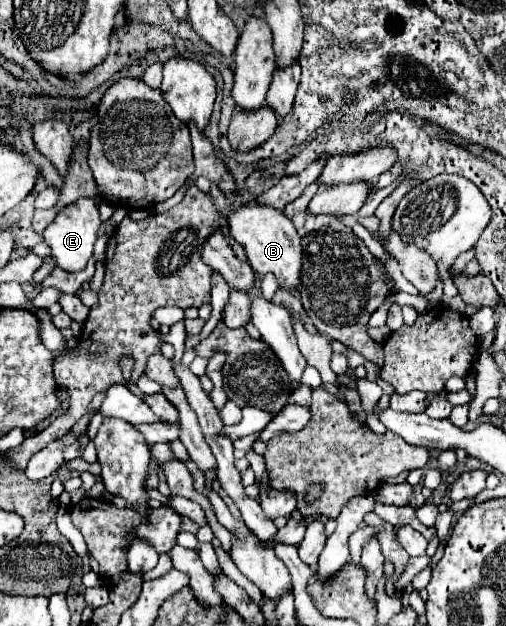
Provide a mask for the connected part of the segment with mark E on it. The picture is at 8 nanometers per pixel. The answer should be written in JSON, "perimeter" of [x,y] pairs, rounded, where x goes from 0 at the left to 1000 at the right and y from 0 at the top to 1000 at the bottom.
{"perimeter":[[[154,318],[126,334],[115,337],[111,350],[91,363],[87,369],[87,385],[103,398],[103,411],[111,414],[115,427],[126,433],[162,433],[174,420],[174,414],[186,404],[186,388],[190,388],[190,369],[198,363],[198,340],[186,324],[186,318]]]}

